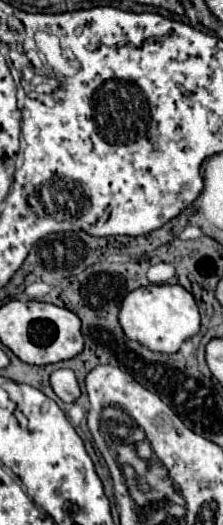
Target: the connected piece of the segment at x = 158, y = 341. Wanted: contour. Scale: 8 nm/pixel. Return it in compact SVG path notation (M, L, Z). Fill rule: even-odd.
M149 285L131 291L123 299L119 323L129 339L159 353L175 353L185 339L199 331L199 309L193 295L181 285Z

